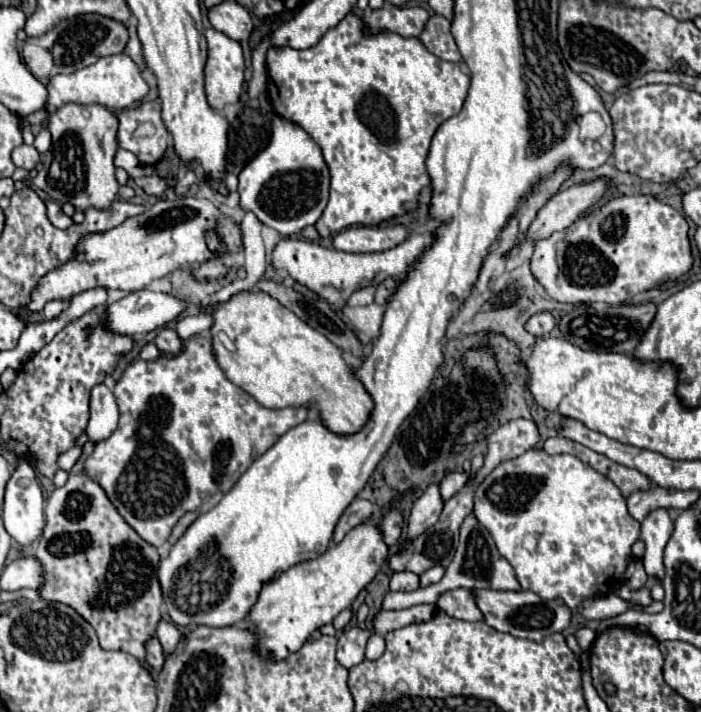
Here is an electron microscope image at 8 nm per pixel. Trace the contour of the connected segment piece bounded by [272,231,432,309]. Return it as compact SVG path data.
M426 231L422 235L408 237L404 243L382 253L344 253L320 247L306 239L282 239L272 251L272 265L276 269L286 269L294 281L312 289L316 295L324 297L336 309L342 309L354 291L366 285L378 285L386 277L390 277L390 273L392 277L404 275L430 243L432 243L432 231Z

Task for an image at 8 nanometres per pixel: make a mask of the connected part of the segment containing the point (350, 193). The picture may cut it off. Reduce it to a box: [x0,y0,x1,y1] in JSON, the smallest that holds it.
[266,11,470,237]

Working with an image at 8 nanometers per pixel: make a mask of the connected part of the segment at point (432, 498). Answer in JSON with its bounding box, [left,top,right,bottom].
[406,485,444,539]

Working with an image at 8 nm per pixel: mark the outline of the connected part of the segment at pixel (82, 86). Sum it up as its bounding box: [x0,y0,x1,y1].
[26,53,148,125]

